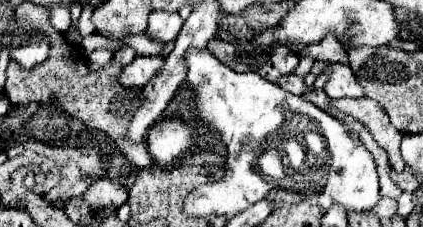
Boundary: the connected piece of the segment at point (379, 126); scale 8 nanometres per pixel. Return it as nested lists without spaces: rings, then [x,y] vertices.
[[[343,97],[343,99],[331,99],[331,105],[347,115],[351,115],[353,119],[361,121],[369,131],[371,135],[375,137],[375,141],[379,143],[379,147],[383,147],[389,155],[389,163],[395,171],[403,171],[405,169],[405,163],[401,159],[401,151],[399,151],[399,143],[401,143],[401,137],[403,133],[397,131],[387,113],[383,111],[383,107],[379,107],[373,99],[369,97],[361,97],[361,99],[349,99],[349,97]]]

